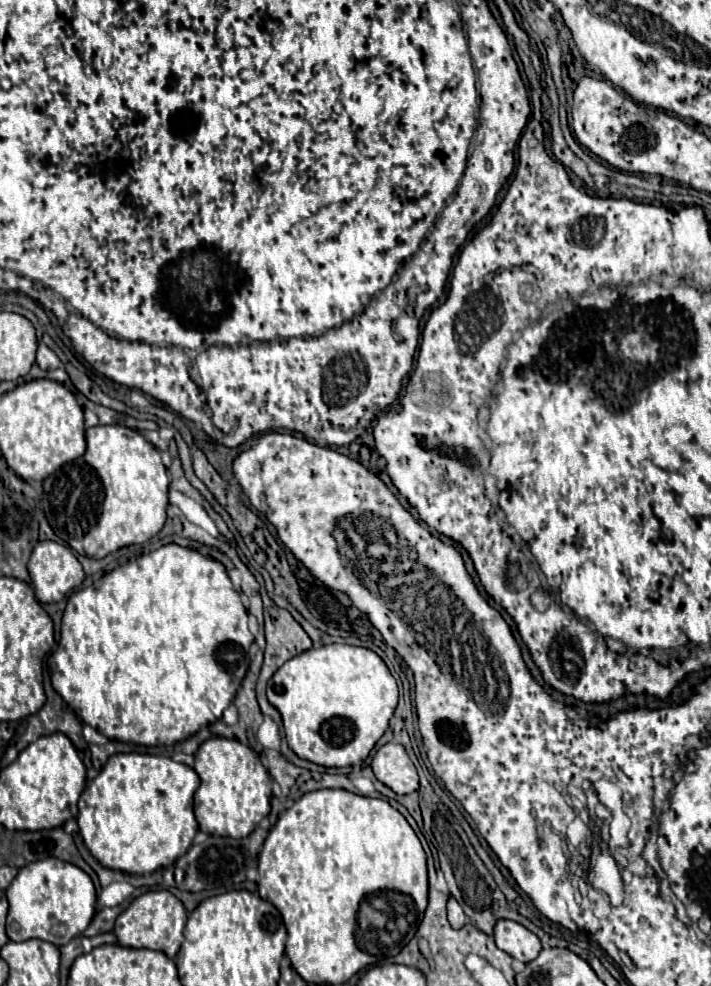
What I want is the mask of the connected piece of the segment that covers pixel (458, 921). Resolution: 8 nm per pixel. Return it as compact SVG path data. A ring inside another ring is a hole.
M451 898L451 900L449 900L449 904L447 904L447 912L449 912L451 928L459 930L459 928L463 928L463 926L465 926L465 914L463 914L463 910L459 908L459 904L457 904L457 900L455 900L455 898Z

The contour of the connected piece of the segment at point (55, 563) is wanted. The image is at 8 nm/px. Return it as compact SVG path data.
M39 542L27 564L35 596L41 604L59 602L71 590L83 584L83 568L67 546L57 542Z

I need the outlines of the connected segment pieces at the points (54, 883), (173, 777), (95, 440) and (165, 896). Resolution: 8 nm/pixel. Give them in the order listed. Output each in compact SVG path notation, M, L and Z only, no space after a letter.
M51 858L23 866L5 894L9 900L9 914L7 914L9 940L23 942L39 938L55 946L67 944L71 938L75 938L89 926L97 902L95 886L81 868Z
M115 754L79 798L79 834L89 852L111 870L147 874L181 858L197 834L193 794L199 776L167 756Z
M93 426L85 430L85 438L87 452L45 478L41 506L63 542L83 556L101 560L123 546L147 542L163 528L169 476L153 444L131 428Z
M153 890L145 892L139 898L131 902L131 906L119 914L115 920L115 936L119 946L125 948L149 948L149 950L159 950L167 954L169 958L175 958L179 952L179 946L183 942L183 928L187 926L189 914L181 900L177 900L169 890Z

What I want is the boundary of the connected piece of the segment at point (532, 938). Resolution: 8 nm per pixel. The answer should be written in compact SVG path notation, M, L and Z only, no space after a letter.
M499 920L495 924L495 942L503 952L523 964L535 960L543 948L533 932L513 920Z

